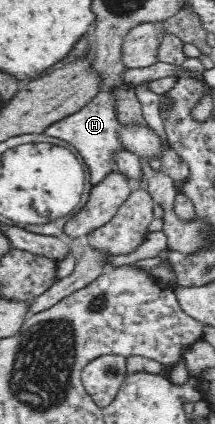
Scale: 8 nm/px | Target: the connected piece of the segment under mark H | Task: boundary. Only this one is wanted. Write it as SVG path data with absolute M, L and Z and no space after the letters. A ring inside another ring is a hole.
M98 92L90 101L87 101L78 111L64 119L49 125L43 132L48 136L66 140L76 147L82 155L90 172L90 183L96 185L109 171L117 169L113 160L114 150L124 150L121 147L116 132L120 122L114 111L114 98L111 92Z

